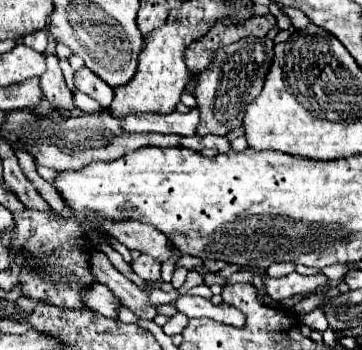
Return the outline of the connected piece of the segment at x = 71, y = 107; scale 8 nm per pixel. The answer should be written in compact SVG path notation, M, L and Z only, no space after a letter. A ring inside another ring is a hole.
M46 56L46 66L48 66L48 70L40 76L40 82L42 82L42 90L44 90L46 100L52 104L52 110L62 118L84 116L86 112L74 104L74 96L64 82L62 70L58 66L58 58Z

